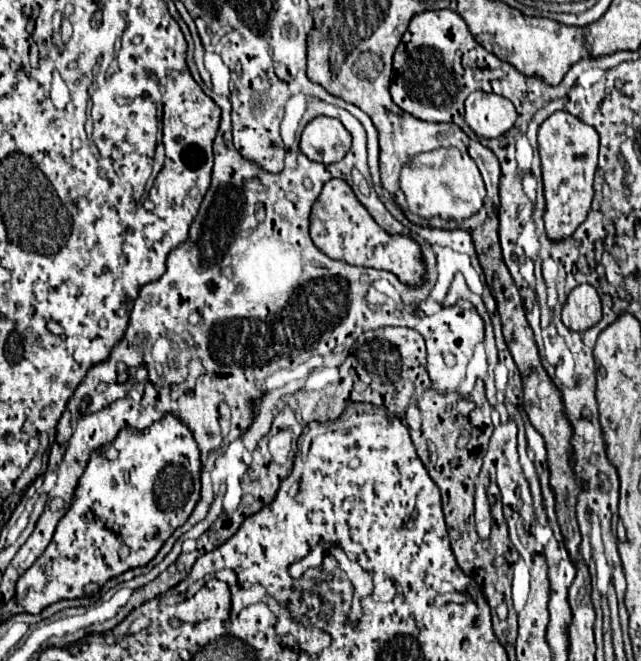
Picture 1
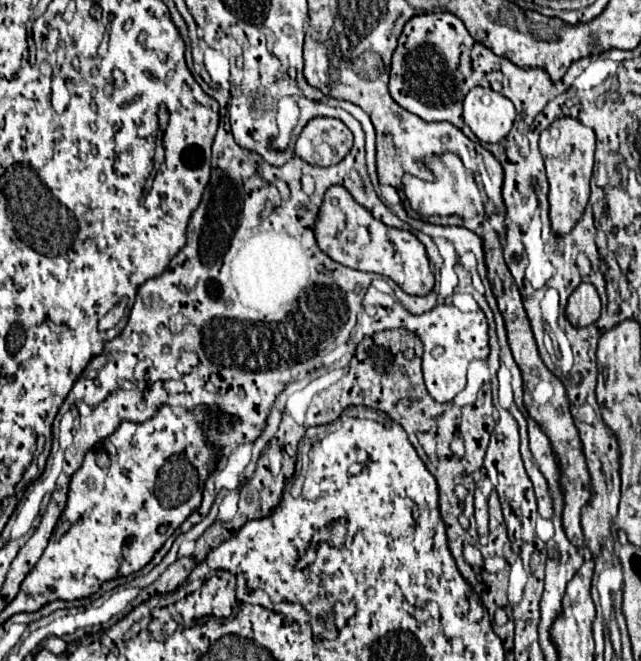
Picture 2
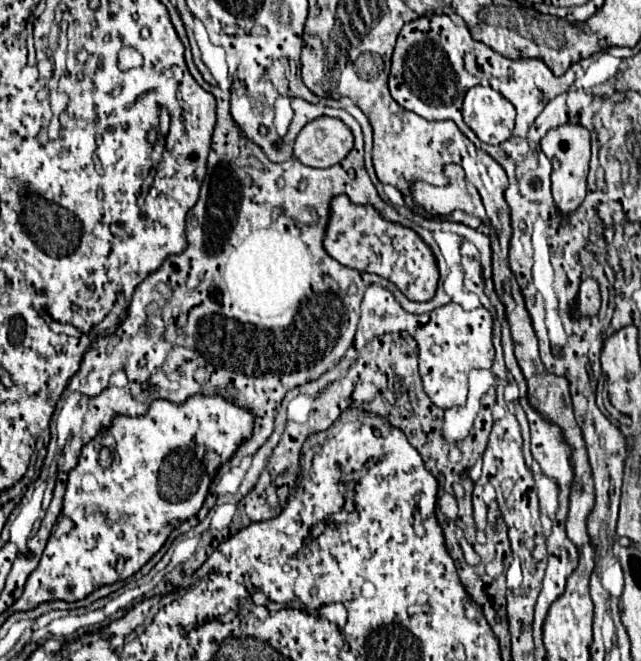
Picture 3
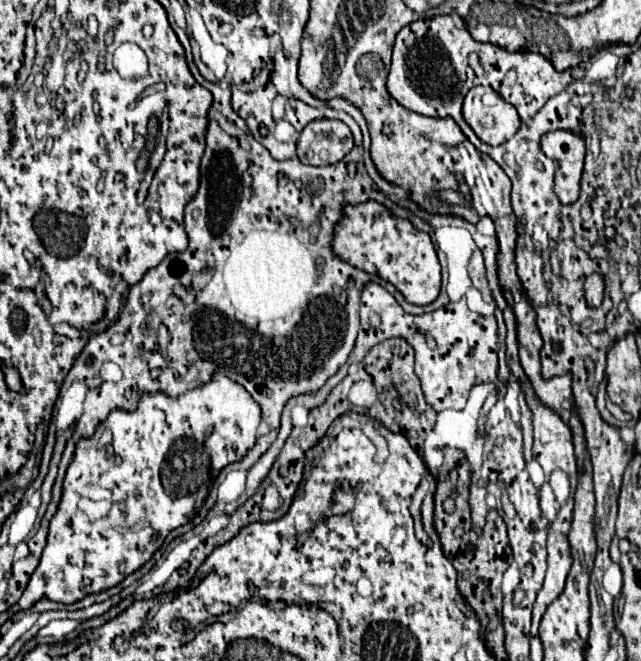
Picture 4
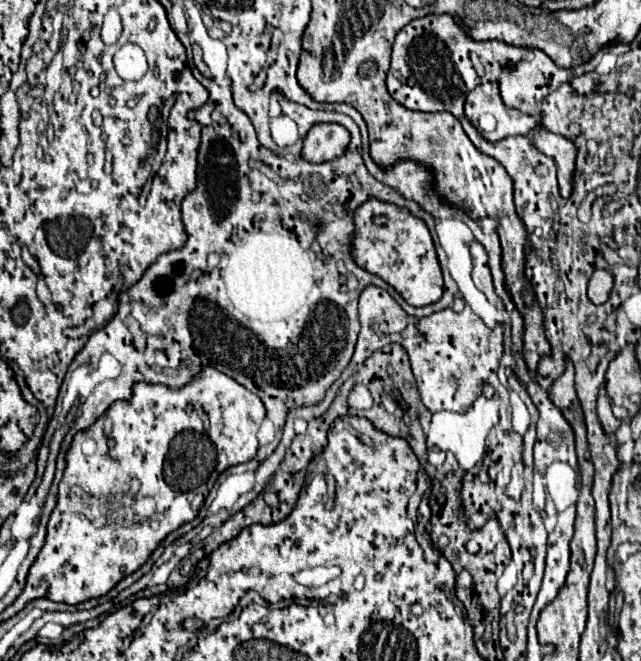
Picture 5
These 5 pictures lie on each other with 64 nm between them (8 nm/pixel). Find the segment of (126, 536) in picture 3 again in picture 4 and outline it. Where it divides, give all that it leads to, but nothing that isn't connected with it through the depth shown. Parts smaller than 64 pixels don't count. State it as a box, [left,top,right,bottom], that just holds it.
[10,374,260,614]

